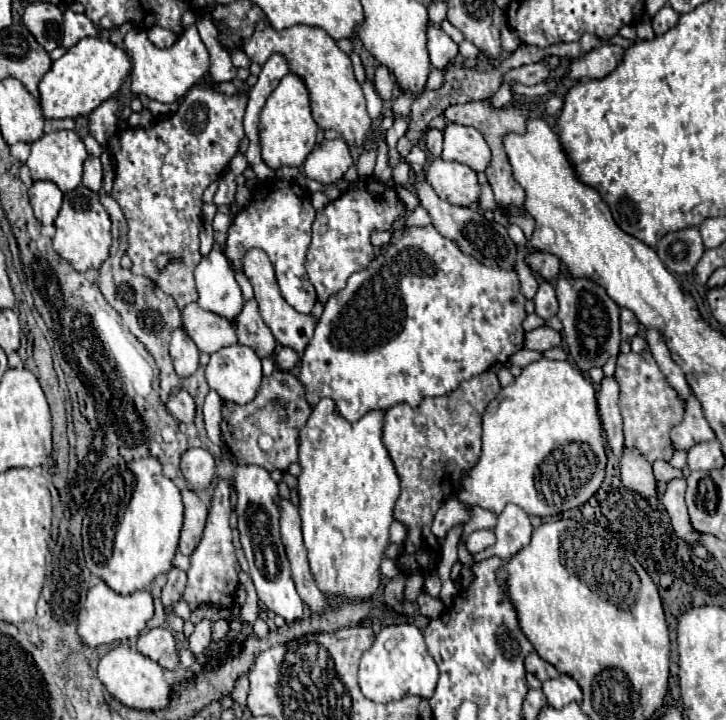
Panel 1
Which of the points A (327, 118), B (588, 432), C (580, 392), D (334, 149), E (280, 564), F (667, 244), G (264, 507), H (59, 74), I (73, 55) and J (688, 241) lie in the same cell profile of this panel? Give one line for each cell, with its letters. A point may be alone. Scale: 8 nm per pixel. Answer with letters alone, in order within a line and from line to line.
A
B C
D
E G
F J
H I

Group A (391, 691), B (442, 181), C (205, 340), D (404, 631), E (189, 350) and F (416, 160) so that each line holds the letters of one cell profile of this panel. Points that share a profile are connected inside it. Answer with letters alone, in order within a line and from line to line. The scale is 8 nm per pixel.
A D
B
C
E
F

